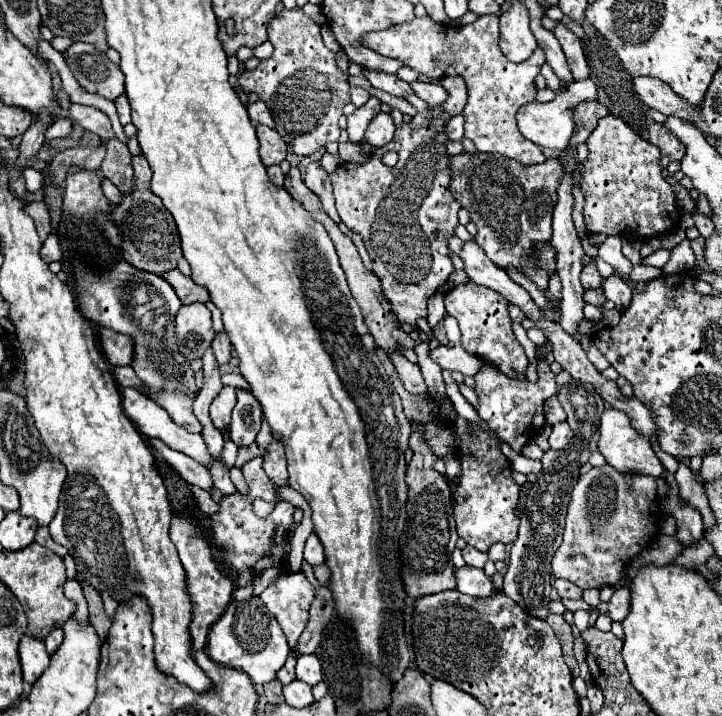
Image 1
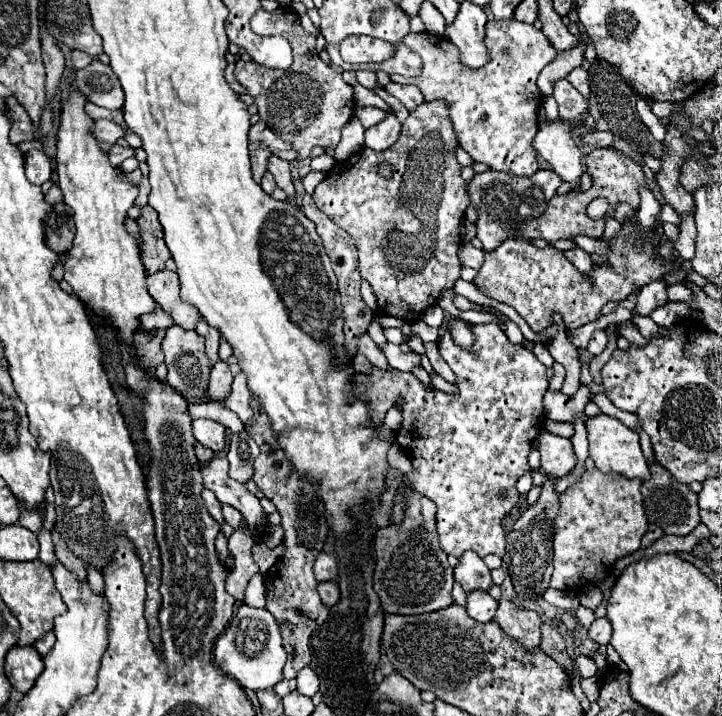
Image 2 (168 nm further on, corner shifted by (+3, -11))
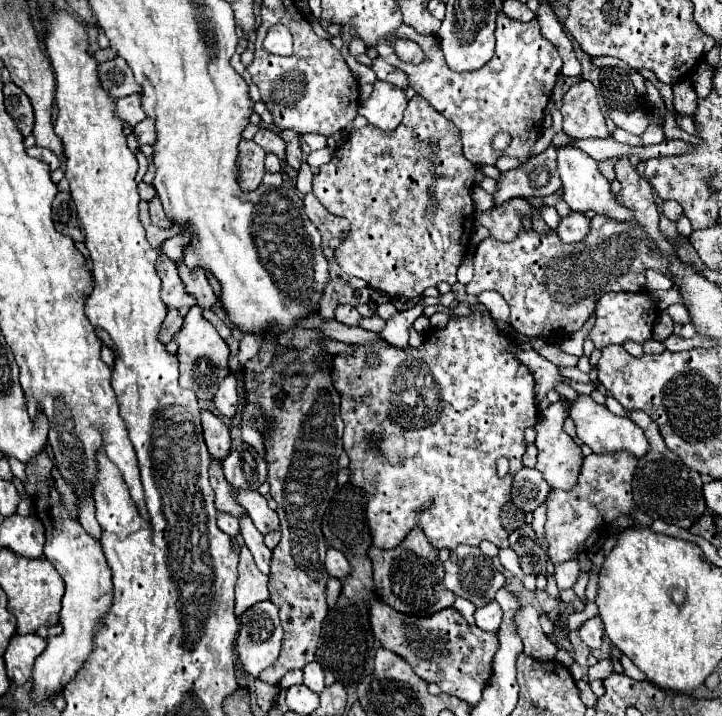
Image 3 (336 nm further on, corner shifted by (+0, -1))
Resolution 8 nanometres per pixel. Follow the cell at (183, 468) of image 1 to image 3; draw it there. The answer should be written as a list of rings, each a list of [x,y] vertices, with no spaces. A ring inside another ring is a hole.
[[[218,514],[218,528],[222,530],[222,532],[226,532],[228,536],[238,536],[240,534],[240,524],[238,524],[240,520],[236,520],[236,518],[232,518],[230,514]]]

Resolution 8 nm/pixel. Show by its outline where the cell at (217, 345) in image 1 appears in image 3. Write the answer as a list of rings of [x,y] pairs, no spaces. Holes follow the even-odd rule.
[[[230,374],[228,378],[222,380],[214,404],[218,408],[218,412],[226,418],[234,418],[236,410],[238,410],[238,390],[236,390],[236,376]]]

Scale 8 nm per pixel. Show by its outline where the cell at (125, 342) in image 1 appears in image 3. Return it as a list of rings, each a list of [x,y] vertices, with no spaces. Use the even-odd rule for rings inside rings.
[[[168,308],[166,320],[164,320],[162,330],[160,330],[160,340],[162,340],[164,344],[168,344],[168,342],[174,338],[174,334],[182,328],[182,324],[184,324],[184,318],[178,314],[178,310],[176,310],[176,308]]]

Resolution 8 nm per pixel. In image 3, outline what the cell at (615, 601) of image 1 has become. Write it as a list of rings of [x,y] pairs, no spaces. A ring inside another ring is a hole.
[[[594,616],[594,618],[586,620],[586,622],[580,626],[580,638],[582,638],[582,642],[584,642],[590,650],[598,650],[598,648],[600,648],[602,636],[604,636],[604,626],[602,626],[600,616]]]

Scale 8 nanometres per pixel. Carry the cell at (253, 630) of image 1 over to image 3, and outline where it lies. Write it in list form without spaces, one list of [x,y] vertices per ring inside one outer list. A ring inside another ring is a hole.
[[[270,600],[258,602],[240,616],[240,626],[236,640],[238,658],[248,674],[258,676],[264,668],[272,666],[280,654],[284,630],[278,610]]]

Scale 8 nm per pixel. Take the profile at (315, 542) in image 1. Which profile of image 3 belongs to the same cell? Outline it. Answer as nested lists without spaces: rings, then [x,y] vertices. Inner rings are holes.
[[[328,548],[328,552],[326,552],[326,570],[328,570],[330,576],[334,576],[338,580],[344,580],[346,574],[350,572],[350,562],[344,558],[344,554],[340,554],[340,550]]]

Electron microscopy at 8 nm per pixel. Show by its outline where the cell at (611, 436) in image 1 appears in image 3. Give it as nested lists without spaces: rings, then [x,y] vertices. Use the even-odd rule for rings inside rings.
[[[578,396],[572,404],[570,404],[570,416],[576,424],[576,436],[592,448],[592,452],[596,454],[604,454],[604,452],[620,452],[620,450],[628,450],[632,452],[636,458],[644,456],[646,450],[650,448],[644,432],[640,428],[636,428],[636,424],[626,418],[626,416],[616,416],[612,414],[606,406],[596,404],[590,396]]]

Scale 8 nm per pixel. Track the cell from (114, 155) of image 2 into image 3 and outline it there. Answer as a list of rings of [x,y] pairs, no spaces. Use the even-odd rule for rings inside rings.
[[[146,118],[144,122],[138,124],[136,136],[138,136],[140,144],[150,144],[152,146],[152,142],[156,142],[156,126],[154,126],[152,118]]]

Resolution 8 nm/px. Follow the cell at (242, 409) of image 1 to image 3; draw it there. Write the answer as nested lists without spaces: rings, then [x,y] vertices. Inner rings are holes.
[[[246,442],[230,452],[224,458],[224,476],[232,488],[240,490],[258,490],[268,476],[268,466],[260,454]]]

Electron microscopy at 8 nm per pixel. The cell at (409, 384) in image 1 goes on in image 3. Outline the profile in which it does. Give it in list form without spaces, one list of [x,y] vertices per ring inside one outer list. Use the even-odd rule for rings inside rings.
[[[340,304],[340,306],[336,306],[336,310],[334,310],[334,318],[336,318],[338,322],[342,322],[342,324],[358,326],[358,322],[360,322],[360,318],[362,318],[362,316],[356,312],[356,308],[354,308],[354,306]]]

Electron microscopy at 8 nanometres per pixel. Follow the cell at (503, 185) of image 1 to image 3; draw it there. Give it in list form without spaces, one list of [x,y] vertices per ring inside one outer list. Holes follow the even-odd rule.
[[[548,146],[542,154],[532,156],[524,166],[502,172],[498,192],[494,194],[496,206],[526,196],[550,196],[562,186],[556,170],[556,150]]]

